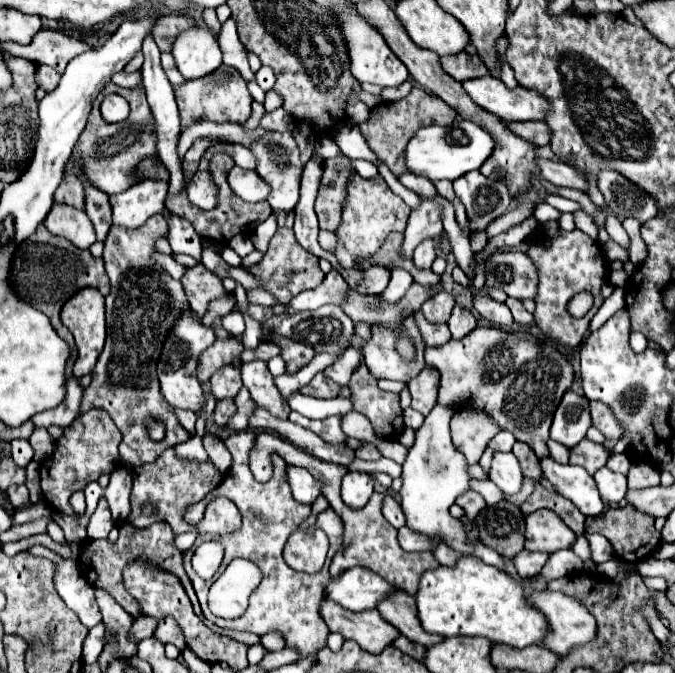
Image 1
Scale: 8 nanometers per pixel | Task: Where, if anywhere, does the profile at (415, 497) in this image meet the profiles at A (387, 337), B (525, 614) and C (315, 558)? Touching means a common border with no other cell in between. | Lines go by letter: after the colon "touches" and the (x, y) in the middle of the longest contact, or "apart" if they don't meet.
A: apart
B: touches (485, 562)
C: apart

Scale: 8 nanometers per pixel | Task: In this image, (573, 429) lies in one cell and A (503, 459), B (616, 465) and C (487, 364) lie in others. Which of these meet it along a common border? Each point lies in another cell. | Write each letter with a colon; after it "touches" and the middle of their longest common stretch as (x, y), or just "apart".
A: apart
B: apart
C: touches (555, 412)

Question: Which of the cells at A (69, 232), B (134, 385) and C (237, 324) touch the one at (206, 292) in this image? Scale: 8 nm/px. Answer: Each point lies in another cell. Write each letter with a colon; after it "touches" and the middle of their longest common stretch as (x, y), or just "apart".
A: apart
B: touches (184, 292)
C: apart

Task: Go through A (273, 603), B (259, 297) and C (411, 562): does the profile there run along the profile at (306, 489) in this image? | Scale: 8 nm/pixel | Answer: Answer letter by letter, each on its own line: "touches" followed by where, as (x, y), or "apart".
A: touches (291, 490)
B: apart
C: touches (309, 473)

